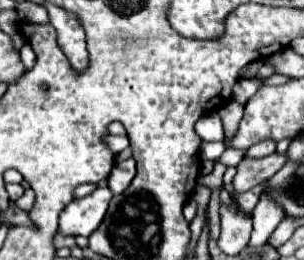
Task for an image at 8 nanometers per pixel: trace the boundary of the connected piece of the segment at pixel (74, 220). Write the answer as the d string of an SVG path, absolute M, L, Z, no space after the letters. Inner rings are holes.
M100 186L92 194L72 200L60 214L58 232L62 236L90 236L102 222L108 202L112 198L112 192L108 186Z

